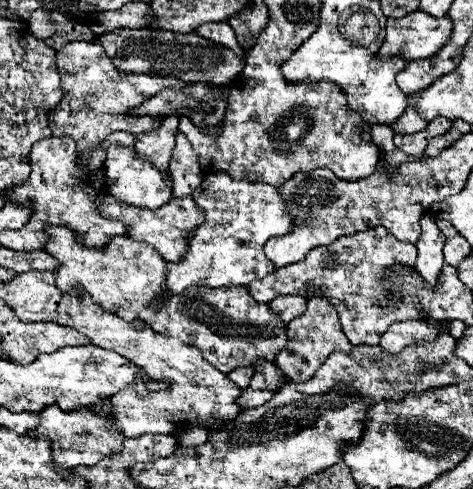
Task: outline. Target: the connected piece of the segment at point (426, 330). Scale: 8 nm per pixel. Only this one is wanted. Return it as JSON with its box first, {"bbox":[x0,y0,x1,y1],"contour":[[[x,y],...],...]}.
{"bbox":[379,319,447,355],"contour":[[[421,319],[397,321],[383,333],[383,339],[381,339],[379,345],[387,353],[397,355],[399,351],[403,351],[411,343],[421,343],[421,341],[431,343],[431,341],[435,341],[441,331],[447,331],[447,321],[441,321],[439,325],[429,325],[427,321],[421,321]]]}

